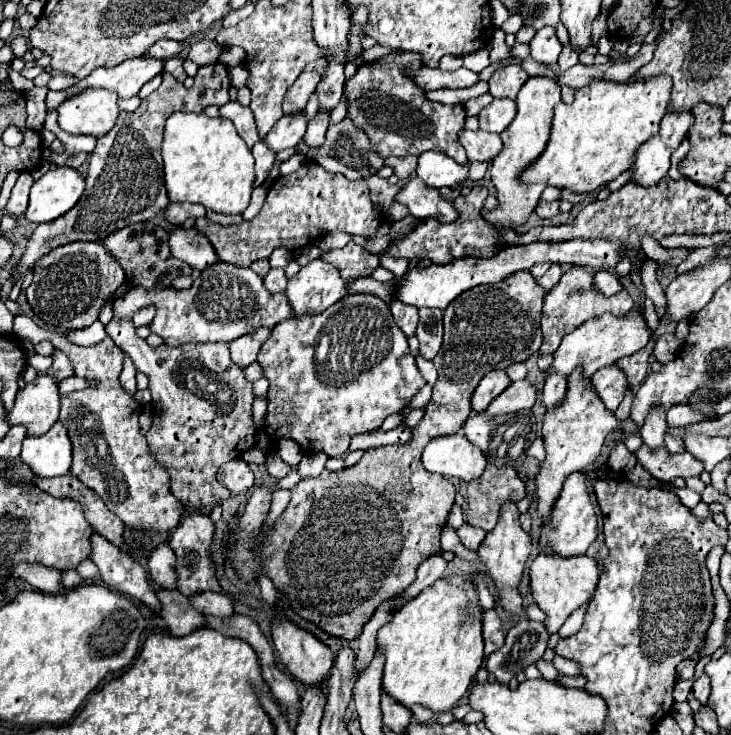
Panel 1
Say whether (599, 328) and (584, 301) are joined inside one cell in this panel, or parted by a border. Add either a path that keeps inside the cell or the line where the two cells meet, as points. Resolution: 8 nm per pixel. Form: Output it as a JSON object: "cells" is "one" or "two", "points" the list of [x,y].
{"cells":"two","points":[[561,341],[561,338],[582,326],[585,322],[589,322],[590,319],[601,318],[605,314],[612,314],[613,318],[625,318],[633,308]]}

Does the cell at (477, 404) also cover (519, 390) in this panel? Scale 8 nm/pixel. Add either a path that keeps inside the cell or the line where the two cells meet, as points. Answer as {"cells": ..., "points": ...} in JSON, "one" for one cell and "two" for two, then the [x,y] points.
{"cells":"two","points":[[482,412],[488,408],[488,405],[500,393],[503,393],[511,385],[511,382]]}

